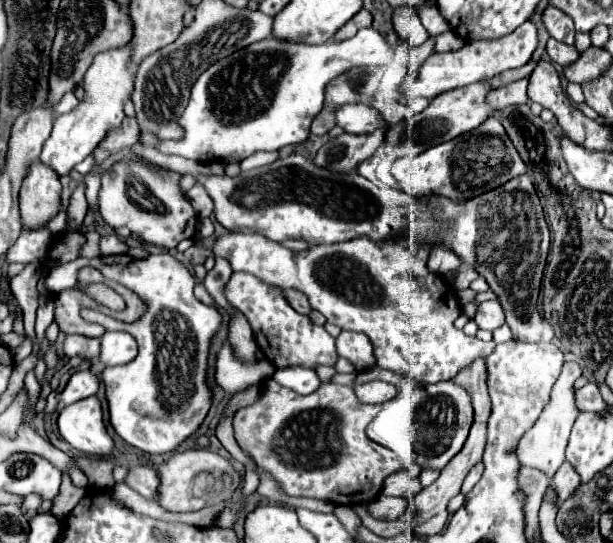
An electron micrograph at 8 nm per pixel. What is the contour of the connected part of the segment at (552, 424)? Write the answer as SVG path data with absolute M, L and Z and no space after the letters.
M564 363L564 369L562 369L562 375L558 377L558 381L554 383L554 389L552 389L552 395L550 395L550 401L546 403L544 411L540 413L538 421L534 423L534 427L520 439L518 443L518 449L516 449L516 455L520 459L520 465L522 467L534 467L542 473L546 473L548 477L548 487L546 487L546 499L550 503L558 503L558 497L556 497L556 491L552 487L552 477L556 475L558 467L562 465L564 461L564 449L566 449L566 443L568 443L568 435L570 435L570 429L578 417L578 409L574 405L574 381L582 375L582 369L578 363Z

